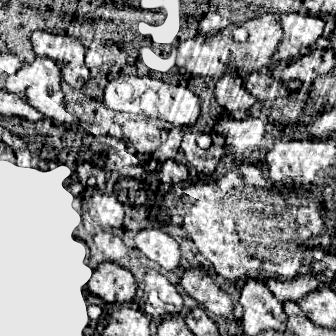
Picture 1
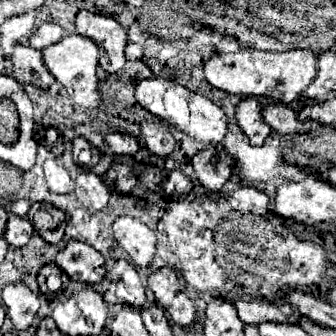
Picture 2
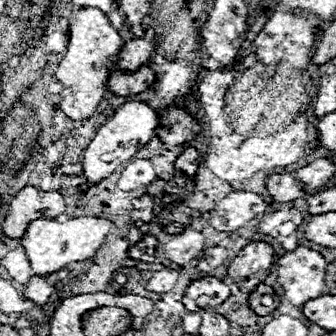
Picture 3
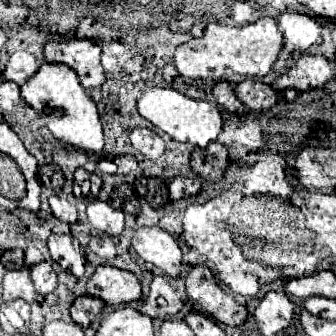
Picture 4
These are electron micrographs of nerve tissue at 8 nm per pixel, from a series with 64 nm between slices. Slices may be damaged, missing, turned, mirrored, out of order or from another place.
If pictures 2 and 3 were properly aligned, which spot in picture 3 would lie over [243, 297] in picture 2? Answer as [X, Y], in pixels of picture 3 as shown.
[307, 113]

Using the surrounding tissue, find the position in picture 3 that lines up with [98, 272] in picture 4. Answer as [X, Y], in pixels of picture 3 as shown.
[236, 273]

